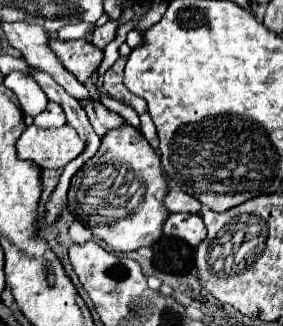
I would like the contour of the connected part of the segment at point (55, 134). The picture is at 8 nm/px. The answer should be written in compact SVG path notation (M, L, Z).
M30 125L16 143L20 159L30 159L44 169L62 169L76 159L84 147L86 143L68 125L60 129L38 129Z

